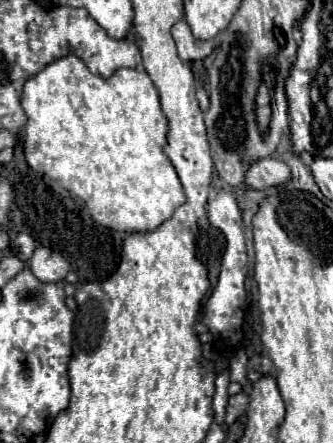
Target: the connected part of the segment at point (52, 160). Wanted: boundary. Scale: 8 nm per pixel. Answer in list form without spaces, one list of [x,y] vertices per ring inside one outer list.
[[[71,53],[27,79],[21,105],[27,115],[25,159],[29,167],[41,173],[54,193],[64,198],[64,192],[68,192],[99,225],[125,233],[153,231],[185,203],[179,177],[163,153],[167,119],[161,111],[157,89],[143,69],[117,69],[111,77],[103,79],[101,75],[93,75],[83,59]]]

